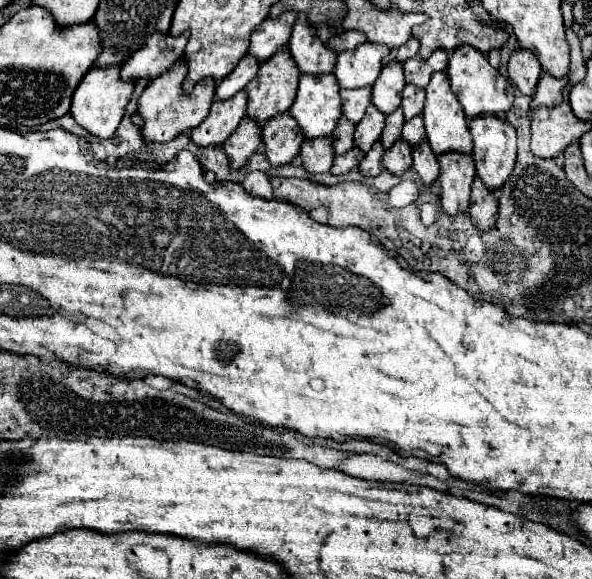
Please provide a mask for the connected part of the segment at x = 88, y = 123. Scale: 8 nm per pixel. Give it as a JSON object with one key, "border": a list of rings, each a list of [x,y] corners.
{"border":[[[92,68],[78,84],[78,88],[72,94],[72,104],[70,104],[70,114],[72,118],[92,136],[96,138],[110,138],[122,116],[124,116],[124,108],[132,96],[132,88],[134,82],[126,82],[122,84],[122,80],[118,80],[118,72],[120,68]]]}

